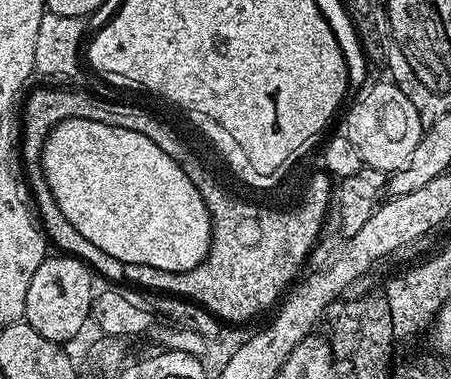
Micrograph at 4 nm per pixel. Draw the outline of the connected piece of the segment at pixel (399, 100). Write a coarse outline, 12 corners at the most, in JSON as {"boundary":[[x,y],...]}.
{"boundary":[[387,79],[356,94],[343,131],[362,164],[405,167],[423,120]]}

